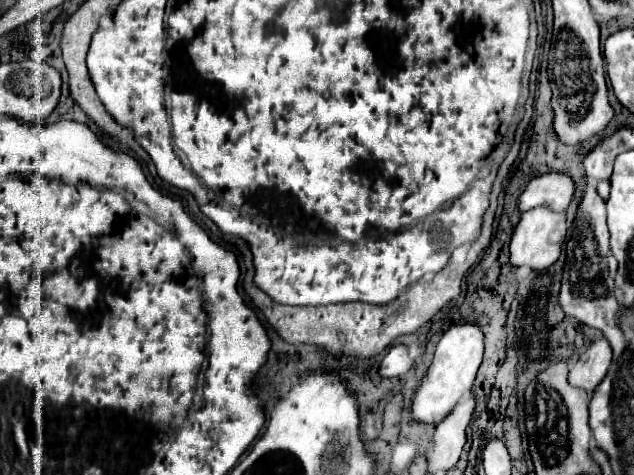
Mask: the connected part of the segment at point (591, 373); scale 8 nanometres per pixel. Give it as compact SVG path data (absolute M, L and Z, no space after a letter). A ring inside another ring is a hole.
M598 339L590 343L590 347L580 355L580 359L570 367L568 381L572 387L582 387L586 393L604 379L612 361L612 349L606 339Z

